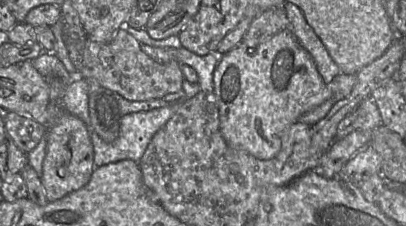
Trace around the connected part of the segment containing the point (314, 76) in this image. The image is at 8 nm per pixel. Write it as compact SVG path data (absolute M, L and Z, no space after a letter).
M284 29L254 52L249 52L242 43L224 53L213 73L213 93L219 112L221 134L234 149L245 151L257 159L274 158L281 149L283 133L305 113L333 97L329 84L319 75L310 54L301 46L290 29Z

